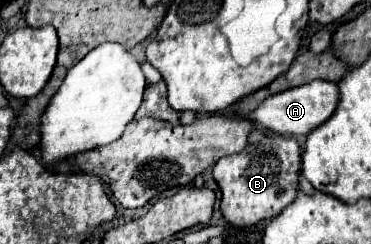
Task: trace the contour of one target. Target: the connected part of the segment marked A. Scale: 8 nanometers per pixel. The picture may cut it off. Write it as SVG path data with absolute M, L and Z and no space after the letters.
M319 79L319 81L311 81L305 85L269 95L255 111L245 115L245 119L249 119L261 131L269 131L269 133L277 133L277 135L307 135L331 117L337 101L339 101L337 85L331 81Z

